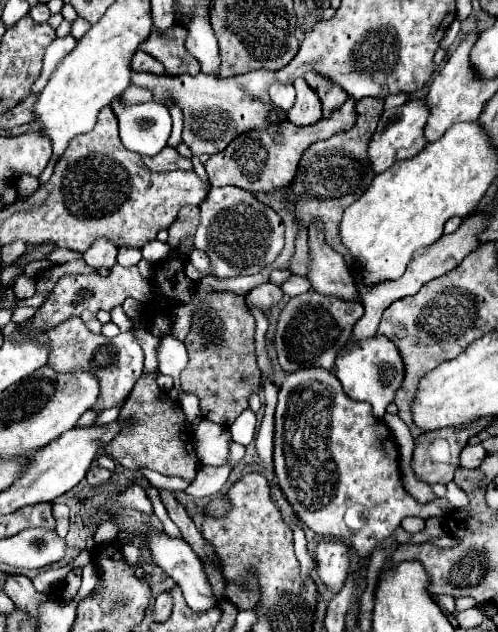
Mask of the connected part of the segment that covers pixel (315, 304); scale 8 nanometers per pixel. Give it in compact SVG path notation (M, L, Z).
M313 289L289 299L279 315L275 329L275 349L279 363L285 371L293 373L305 367L333 369L335 353L347 343L355 323L363 317L363 307L357 301L341 301L337 297L325 297Z

